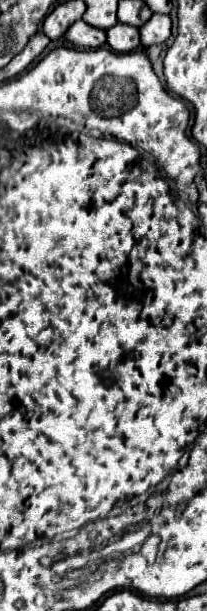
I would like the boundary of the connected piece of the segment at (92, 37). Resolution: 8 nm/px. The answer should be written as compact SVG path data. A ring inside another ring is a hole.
M77 20L65 34L65 38L81 48L101 48L107 42L105 30L93 28L89 24L85 24L83 20Z

